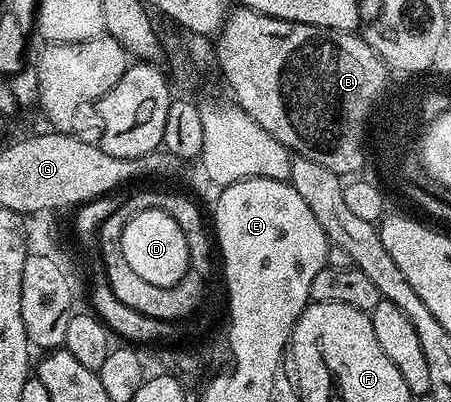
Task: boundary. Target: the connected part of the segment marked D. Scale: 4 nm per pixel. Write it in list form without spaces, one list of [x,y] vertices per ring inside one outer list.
[[[139,210],[132,215],[120,231],[120,251],[137,276],[149,284],[158,284],[158,288],[170,288],[185,278],[190,273],[188,261],[194,254],[182,228],[178,228],[178,220],[161,210]]]

